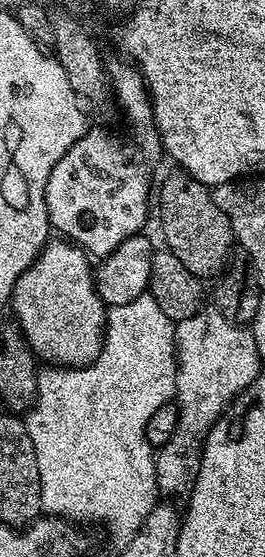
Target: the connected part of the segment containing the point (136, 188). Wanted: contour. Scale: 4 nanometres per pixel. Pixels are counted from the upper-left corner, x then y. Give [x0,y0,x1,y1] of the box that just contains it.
[44,62,158,257]

